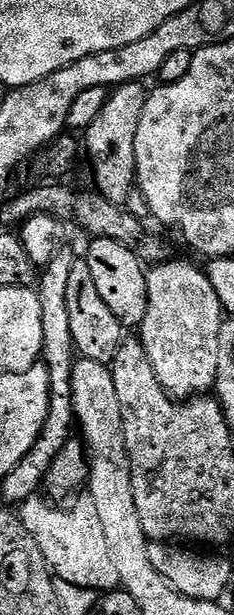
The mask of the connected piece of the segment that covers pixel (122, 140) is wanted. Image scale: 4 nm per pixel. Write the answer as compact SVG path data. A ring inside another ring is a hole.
M125 82L121 86L112 87L107 104L103 104L103 112L99 112L95 121L83 131L83 150L89 153L89 162L93 165L97 180L95 189L112 202L128 203L128 198L135 194L135 136L139 132L139 120L150 96L150 91L145 88L145 82Z

